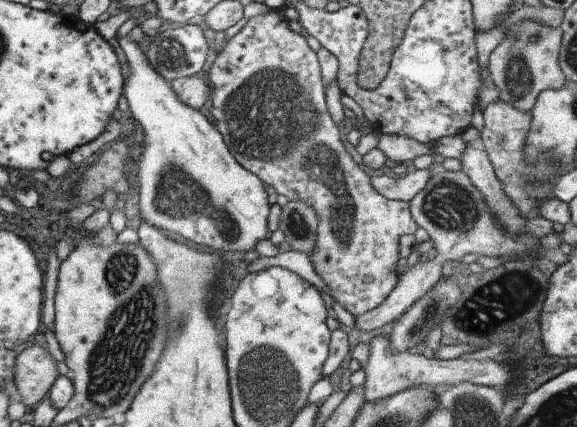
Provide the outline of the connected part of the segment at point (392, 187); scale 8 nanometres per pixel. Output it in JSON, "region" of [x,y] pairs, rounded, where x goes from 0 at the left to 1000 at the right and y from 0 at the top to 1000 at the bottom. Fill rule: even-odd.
{"region":[[[719,396],[688,417],[676,417],[662,407],[662,412],[643,415],[641,431],[657,457],[671,466],[709,471],[738,436],[749,405],[750,400],[742,400],[742,396]]]}

